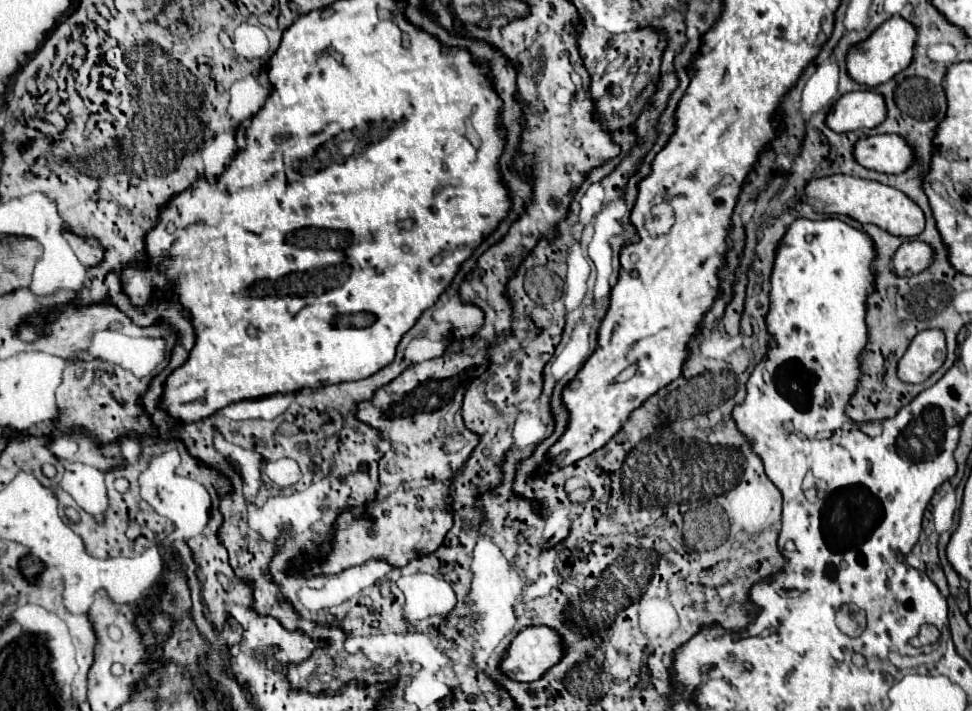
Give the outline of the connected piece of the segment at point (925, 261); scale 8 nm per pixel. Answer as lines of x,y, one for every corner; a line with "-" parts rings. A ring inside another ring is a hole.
906,241
898,247
892,257
894,273
898,277
912,277
930,267
930,245
922,245
922,241

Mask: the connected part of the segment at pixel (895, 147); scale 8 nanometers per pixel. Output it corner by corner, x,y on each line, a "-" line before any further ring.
872,135
854,143
854,159
878,173
902,173
912,161
912,149
898,135

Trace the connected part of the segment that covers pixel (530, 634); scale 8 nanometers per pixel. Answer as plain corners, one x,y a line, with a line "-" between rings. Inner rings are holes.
526,627
522,629
506,649
500,669
512,681
536,681
562,657
558,649
558,633
550,627

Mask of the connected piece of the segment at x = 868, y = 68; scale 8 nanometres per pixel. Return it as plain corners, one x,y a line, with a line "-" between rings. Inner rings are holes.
890,17
868,39
848,49
846,71
850,79
856,81
858,85
876,87
876,85
890,81
894,73
900,73
902,69
906,69
906,65
910,65
912,55
914,55
914,27
908,21
904,21
902,17

